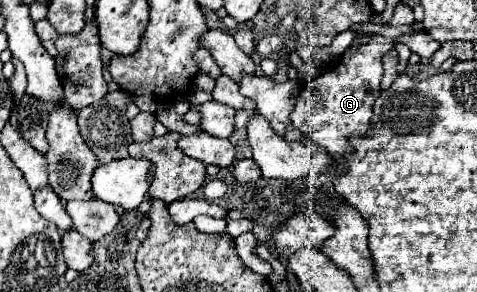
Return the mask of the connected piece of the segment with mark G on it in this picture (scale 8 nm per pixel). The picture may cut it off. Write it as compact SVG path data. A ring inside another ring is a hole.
M355 35L353 45L341 55L339 63L325 69L319 77L301 85L299 101L291 113L291 123L311 143L323 147L331 159L339 159L349 151L351 135L365 135L371 125L373 103L379 95L379 83L383 75L381 57L393 49L393 41L383 35ZM367 41L367 43L359 43ZM359 43L359 45L355 45Z

